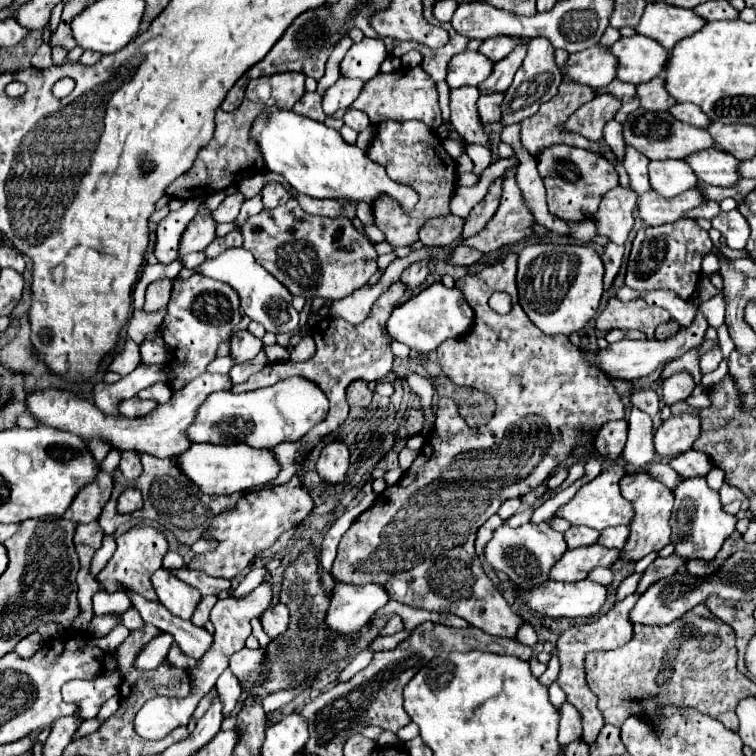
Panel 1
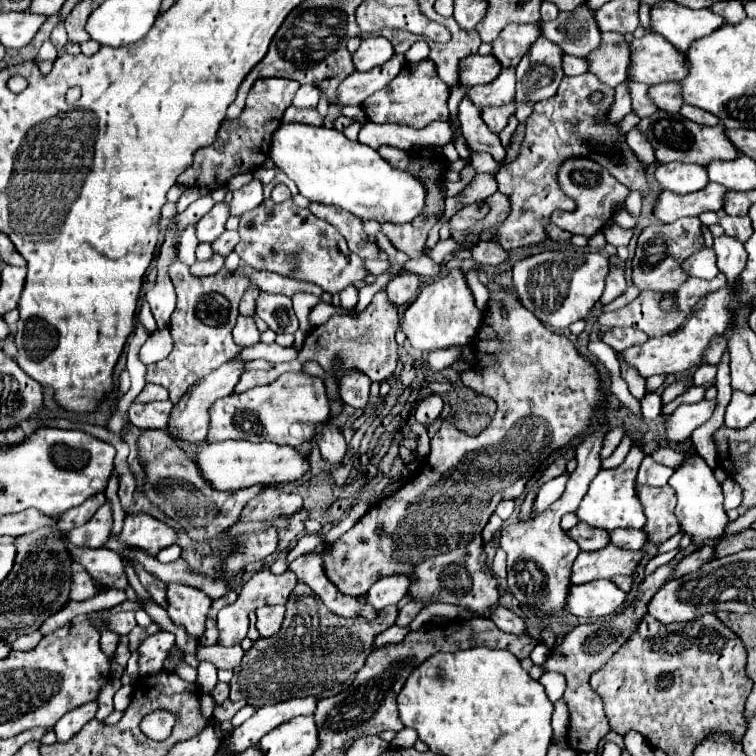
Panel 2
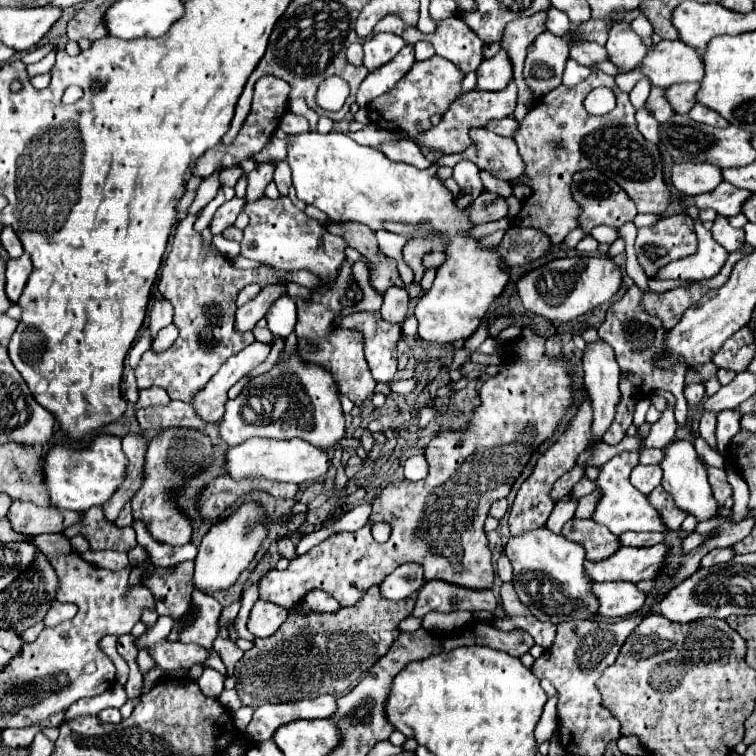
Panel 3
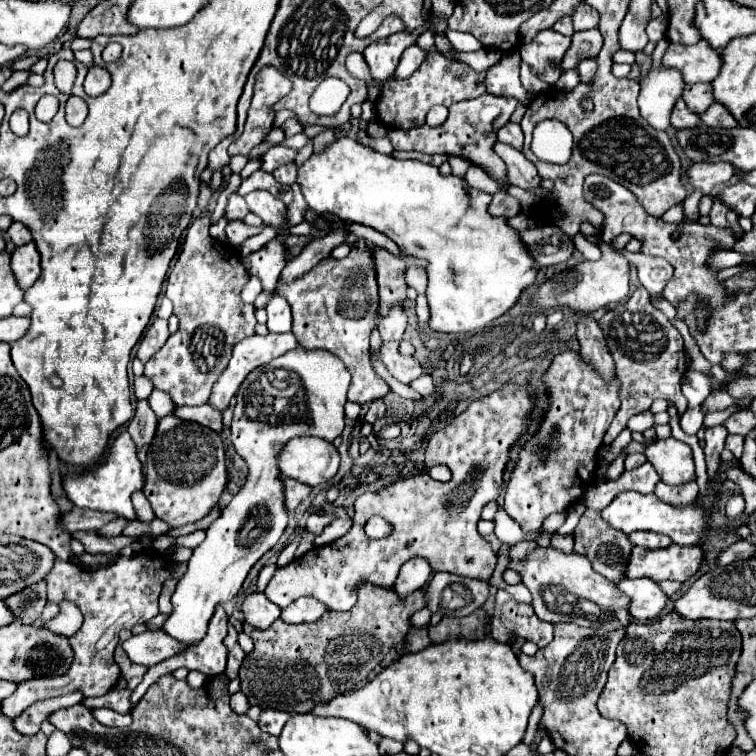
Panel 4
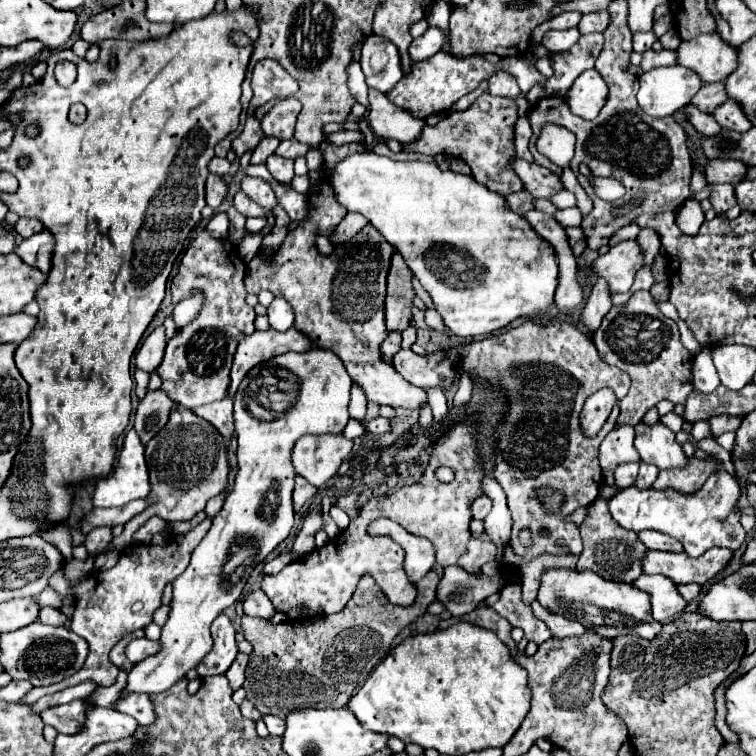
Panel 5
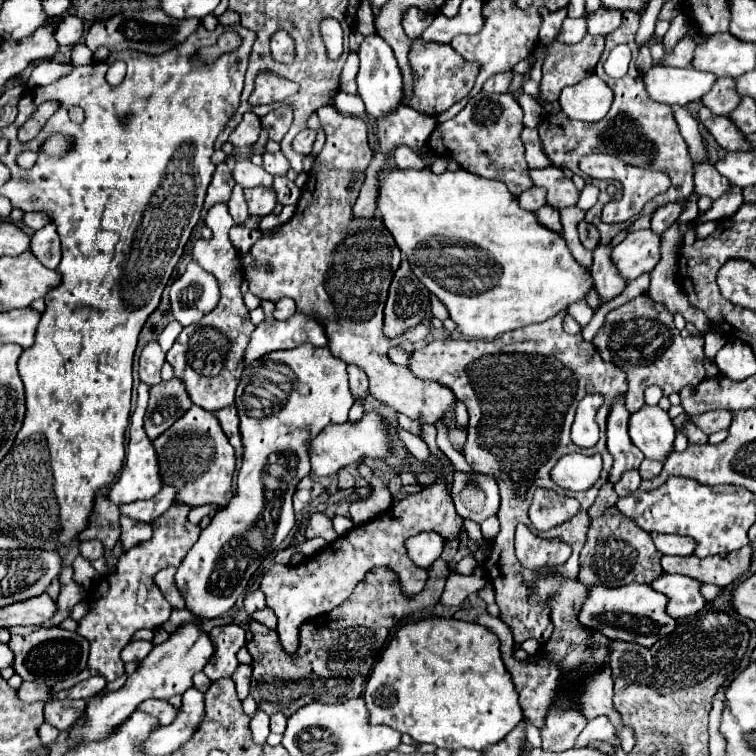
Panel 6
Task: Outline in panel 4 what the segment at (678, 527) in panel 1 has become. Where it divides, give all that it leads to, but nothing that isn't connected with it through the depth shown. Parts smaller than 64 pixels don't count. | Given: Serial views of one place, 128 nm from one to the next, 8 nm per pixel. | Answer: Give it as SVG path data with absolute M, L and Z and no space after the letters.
M672 436L646 444L644 456L666 484L684 484L696 476L690 446Z

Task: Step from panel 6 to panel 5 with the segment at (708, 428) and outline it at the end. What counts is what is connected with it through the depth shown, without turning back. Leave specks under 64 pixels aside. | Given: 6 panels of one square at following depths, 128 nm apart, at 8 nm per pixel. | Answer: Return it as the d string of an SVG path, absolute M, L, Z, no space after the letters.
M720 414L720 416L712 416L708 422L710 422L710 430L716 436L728 432L728 430L736 430L740 426L740 416L728 416L728 414Z

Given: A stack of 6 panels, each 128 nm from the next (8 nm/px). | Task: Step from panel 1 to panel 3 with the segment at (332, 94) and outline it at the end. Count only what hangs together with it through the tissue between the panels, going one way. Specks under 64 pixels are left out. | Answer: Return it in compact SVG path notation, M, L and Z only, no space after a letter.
M406 46L402 48L402 52L388 64L384 64L384 68L378 68L376 72L370 72L366 76L366 80L360 84L356 102L360 104L360 108L368 106L376 96L388 92L394 88L394 84L404 78L404 74L408 72L408 68L412 68L412 64L416 62L414 58L414 48Z

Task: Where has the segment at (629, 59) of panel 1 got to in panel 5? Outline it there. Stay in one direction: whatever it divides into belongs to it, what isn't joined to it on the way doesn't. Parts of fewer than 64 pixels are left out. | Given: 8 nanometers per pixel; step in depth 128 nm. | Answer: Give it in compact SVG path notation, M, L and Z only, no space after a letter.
M718 32L684 40L676 52L678 64L698 72L704 82L724 82L738 68L738 48L726 44Z

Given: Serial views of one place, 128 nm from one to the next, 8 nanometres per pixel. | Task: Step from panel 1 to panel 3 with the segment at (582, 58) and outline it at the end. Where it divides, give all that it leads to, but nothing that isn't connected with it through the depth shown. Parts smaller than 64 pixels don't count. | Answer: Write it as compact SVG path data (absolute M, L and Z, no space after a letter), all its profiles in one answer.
M630 22L614 24L608 36L608 42L606 42L606 50L608 50L610 62L620 66L622 72L636 68L648 52L642 38L632 30Z

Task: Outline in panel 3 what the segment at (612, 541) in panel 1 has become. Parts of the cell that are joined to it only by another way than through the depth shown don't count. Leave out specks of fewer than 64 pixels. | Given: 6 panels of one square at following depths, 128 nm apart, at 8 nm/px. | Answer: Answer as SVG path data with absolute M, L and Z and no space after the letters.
M624 532L620 536L622 546L654 546L664 542L664 534L660 532Z

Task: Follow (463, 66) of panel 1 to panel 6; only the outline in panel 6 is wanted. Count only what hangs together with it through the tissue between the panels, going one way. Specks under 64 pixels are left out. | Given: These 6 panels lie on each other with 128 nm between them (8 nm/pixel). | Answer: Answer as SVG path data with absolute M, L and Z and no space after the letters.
M502 72L502 74L494 74L490 76L486 82L484 82L484 90L486 92L508 92L508 86L510 86L510 78L512 78L512 72Z

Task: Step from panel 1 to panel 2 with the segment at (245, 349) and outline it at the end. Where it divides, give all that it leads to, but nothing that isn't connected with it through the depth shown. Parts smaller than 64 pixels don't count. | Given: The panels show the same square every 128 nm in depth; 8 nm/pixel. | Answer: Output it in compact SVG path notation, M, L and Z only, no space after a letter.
M240 314L238 322L236 322L234 330L232 330L232 336L234 336L236 344L240 344L240 346L254 346L254 344L258 344L260 332L258 332L258 328L254 324L254 318Z

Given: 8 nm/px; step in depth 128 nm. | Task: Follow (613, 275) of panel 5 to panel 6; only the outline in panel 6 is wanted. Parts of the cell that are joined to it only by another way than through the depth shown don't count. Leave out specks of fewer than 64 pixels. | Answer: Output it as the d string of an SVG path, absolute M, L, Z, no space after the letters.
M652 228L636 230L612 250L612 262L626 280L634 280L642 272L650 272L660 262L660 246L662 236L652 232Z

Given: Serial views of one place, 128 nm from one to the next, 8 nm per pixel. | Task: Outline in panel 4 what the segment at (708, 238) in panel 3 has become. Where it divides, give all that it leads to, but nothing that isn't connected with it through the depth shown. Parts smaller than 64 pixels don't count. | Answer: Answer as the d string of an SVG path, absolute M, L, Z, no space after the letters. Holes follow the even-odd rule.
M694 190L686 200L684 200L684 212L686 212L686 218L688 220L698 220L698 202L702 198L702 192L700 190ZM581 232L577 233L574 238L575 248L584 255L585 259L596 261L602 253L599 247L585 239ZM619 249L626 256L630 264L638 270L638 278L642 282L642 286L650 292L650 294L662 294L666 282L672 278L674 268L658 256L650 256L650 254L631 253L626 249ZM728 250L728 252L716 252L716 256L712 256L710 264L714 270L722 270L722 268L730 268L730 266L738 266L746 260L748 256L742 254L742 252L734 252L734 250Z

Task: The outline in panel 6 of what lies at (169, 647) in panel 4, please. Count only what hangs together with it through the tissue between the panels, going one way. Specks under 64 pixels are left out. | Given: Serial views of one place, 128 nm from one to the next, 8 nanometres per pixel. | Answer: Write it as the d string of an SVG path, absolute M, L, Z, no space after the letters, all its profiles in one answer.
M130 642L130 644L126 644L124 646L124 650L122 650L122 662L140 662L140 660L144 660L144 656L148 656L148 652L154 648L154 644L152 642Z

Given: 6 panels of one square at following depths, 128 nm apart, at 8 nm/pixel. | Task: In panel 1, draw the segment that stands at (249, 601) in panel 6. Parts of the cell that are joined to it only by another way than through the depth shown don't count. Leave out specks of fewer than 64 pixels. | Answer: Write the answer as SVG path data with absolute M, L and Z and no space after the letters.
M274 604L270 606L262 616L260 616L260 622L262 622L262 628L264 632L270 636L270 638L276 638L278 634L282 634L288 626L288 608L284 604Z

